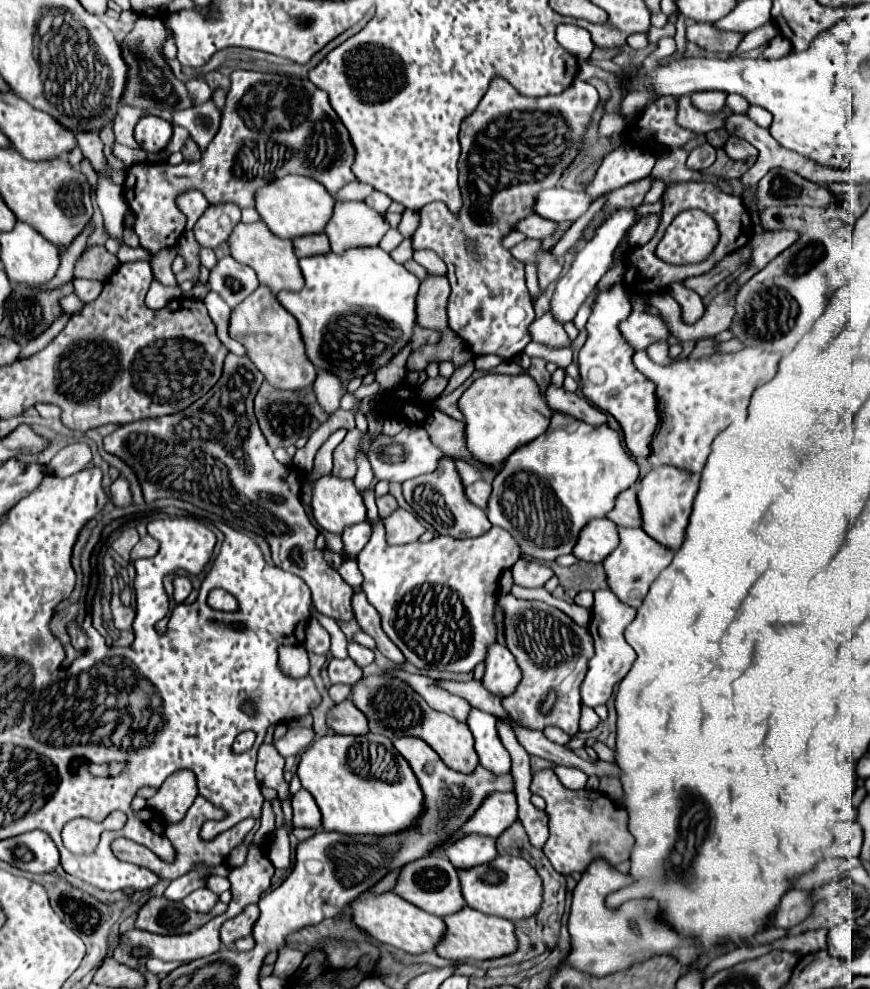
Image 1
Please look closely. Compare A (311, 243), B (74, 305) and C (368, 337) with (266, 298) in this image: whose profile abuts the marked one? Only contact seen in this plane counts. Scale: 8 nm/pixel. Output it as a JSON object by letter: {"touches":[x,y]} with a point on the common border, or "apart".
{"A":"apart","B":"apart","C":{"touches":[299,328]}}

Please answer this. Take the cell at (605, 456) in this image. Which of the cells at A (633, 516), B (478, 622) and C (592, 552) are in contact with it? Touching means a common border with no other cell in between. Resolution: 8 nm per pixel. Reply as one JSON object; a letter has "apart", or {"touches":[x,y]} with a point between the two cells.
{"A":{"touches":[616,496]},"B":{"touches":[510,535]},"C":{"touches":[584,527]}}

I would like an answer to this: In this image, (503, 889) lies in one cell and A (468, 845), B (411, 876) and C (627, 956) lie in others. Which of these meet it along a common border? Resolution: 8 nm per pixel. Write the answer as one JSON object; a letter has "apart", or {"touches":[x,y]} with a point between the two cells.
{"A":{"touches":[477,864]},"B":{"touches":[460,887]},"C":"apart"}

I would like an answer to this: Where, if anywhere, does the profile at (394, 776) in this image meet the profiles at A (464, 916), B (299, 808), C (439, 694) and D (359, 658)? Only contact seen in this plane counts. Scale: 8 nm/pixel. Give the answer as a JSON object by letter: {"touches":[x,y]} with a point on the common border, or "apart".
{"A":"apart","B":{"touches":[316,803]},"C":"apart","D":"apart"}

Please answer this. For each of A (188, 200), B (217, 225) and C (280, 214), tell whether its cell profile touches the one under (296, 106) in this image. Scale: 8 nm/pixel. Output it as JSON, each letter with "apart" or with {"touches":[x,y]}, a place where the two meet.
{"A":{"touches":[181,210]},"B":{"touches":[228,202]},"C":{"touches":[293,174]}}

